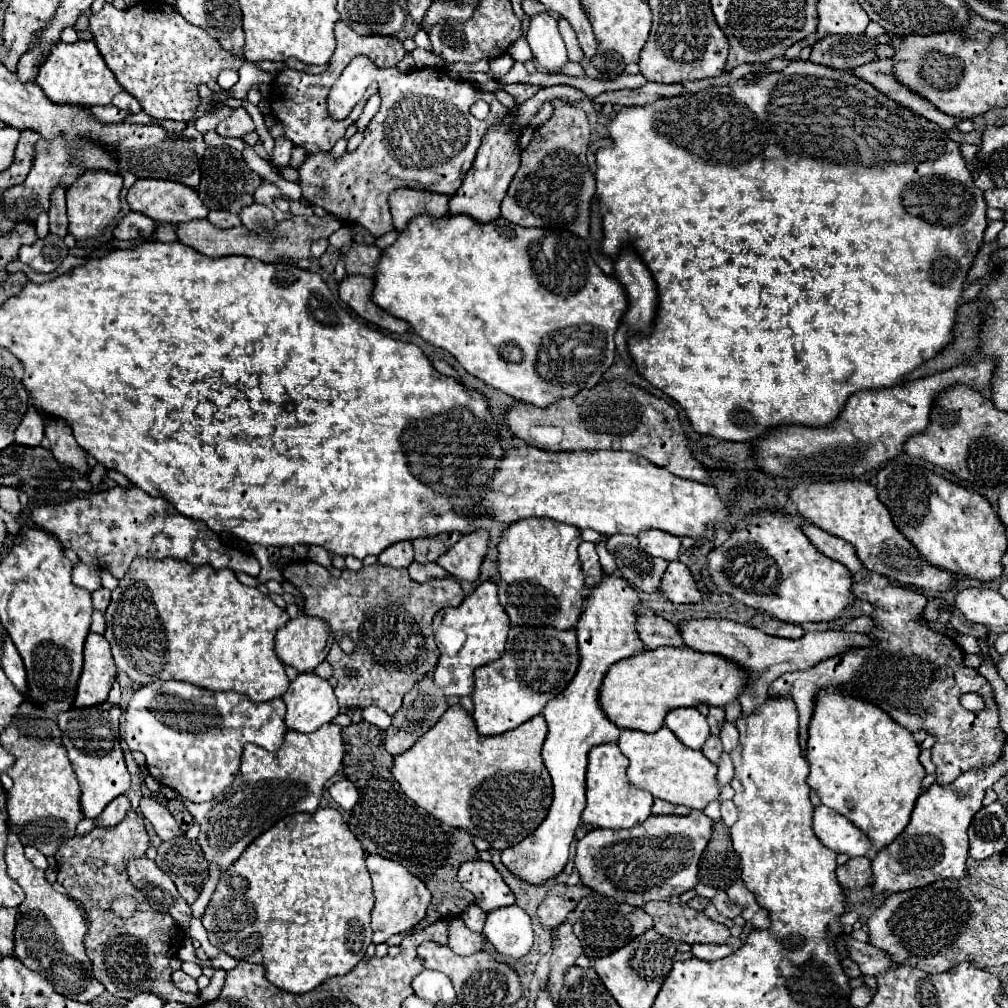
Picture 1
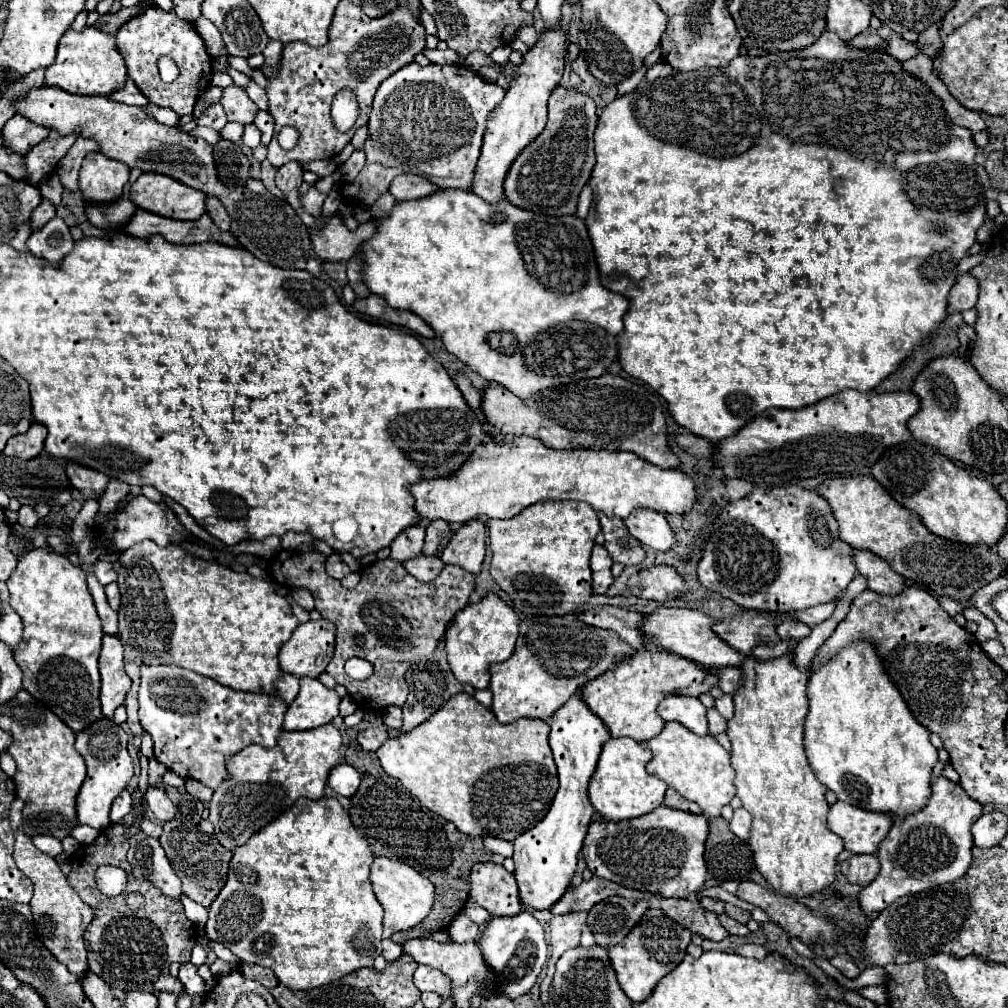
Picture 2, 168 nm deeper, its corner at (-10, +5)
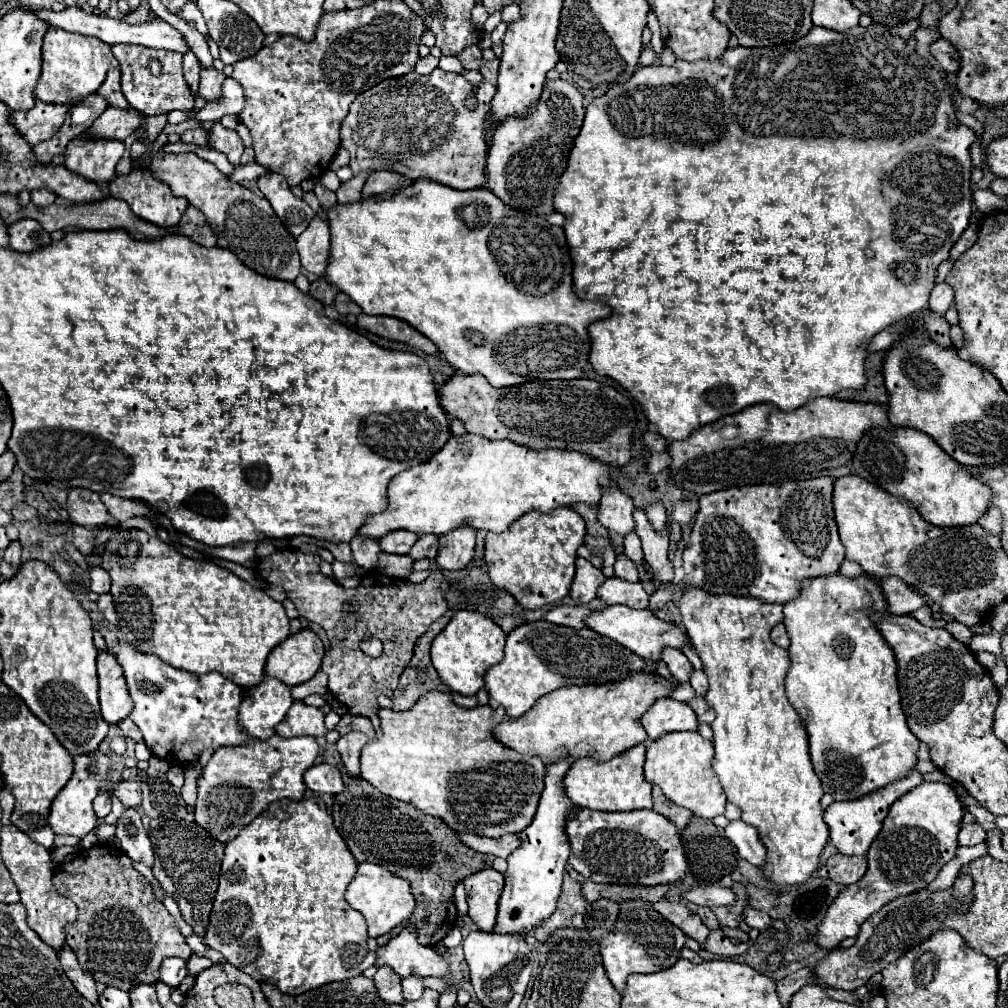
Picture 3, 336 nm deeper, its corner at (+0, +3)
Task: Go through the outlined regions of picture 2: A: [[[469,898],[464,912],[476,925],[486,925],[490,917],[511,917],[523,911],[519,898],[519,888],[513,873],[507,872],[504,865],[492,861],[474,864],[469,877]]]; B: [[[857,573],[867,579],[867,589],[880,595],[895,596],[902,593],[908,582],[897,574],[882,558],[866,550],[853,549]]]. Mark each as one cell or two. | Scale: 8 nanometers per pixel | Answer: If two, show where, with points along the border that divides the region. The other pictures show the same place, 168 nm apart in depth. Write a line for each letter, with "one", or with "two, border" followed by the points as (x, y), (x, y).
A: two, border (468, 904), (472, 903), (483, 907), (490, 916)
B: one

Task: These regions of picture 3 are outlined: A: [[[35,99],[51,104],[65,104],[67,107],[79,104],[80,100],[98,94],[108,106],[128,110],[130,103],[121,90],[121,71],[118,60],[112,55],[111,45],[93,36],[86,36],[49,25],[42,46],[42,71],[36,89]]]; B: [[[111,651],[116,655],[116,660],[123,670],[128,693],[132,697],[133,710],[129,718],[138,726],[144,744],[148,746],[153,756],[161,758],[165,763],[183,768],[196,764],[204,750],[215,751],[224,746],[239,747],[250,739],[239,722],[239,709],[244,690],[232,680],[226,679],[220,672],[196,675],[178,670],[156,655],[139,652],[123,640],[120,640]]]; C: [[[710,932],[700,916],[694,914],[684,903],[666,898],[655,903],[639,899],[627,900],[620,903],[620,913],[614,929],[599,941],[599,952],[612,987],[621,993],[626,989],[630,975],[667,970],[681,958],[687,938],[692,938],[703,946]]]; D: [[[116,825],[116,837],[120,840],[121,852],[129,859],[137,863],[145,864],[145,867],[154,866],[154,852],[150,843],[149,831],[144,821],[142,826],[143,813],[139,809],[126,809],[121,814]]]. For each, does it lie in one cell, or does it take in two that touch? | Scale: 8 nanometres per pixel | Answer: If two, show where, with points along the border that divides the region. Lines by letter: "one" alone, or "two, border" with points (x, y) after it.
A: two, border (118, 67), (111, 68), (106, 73), (96, 93)
B: one
C: two, border (653, 903), (652, 906), (687, 937)
D: one

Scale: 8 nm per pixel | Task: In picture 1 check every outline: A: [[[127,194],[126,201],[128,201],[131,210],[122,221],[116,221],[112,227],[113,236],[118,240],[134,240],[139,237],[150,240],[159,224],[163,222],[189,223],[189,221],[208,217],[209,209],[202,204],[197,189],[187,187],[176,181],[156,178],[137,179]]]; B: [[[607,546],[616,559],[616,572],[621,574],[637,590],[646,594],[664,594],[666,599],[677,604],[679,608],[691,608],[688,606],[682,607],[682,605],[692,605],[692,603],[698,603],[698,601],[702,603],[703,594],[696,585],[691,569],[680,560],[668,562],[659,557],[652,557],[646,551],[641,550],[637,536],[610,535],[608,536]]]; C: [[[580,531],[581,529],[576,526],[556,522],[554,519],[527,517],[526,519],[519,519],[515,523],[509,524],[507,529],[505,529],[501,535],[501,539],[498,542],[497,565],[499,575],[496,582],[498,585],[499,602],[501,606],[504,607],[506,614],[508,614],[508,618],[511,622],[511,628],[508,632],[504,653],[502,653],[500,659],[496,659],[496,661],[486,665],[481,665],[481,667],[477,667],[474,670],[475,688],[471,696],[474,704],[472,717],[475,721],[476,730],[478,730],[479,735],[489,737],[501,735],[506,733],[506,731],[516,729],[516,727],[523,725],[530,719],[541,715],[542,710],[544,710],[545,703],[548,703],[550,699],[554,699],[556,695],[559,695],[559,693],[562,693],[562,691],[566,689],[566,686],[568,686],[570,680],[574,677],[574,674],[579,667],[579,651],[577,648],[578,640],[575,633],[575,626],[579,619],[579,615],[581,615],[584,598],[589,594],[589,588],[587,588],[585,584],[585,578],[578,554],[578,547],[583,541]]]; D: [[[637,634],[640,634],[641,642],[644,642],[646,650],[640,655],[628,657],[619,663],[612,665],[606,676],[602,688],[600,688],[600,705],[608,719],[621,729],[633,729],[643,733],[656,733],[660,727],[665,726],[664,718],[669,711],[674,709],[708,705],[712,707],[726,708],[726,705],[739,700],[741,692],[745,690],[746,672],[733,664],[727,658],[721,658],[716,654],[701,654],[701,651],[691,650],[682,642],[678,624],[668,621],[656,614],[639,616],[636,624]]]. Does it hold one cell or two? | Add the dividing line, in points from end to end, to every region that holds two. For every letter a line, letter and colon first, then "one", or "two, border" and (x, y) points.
A: two, border (131, 210), (147, 215), (158, 224)
B: two, border (669, 562), (660, 579), (659, 589), (661, 593)
C: two, border (511, 626), (533, 625), (542, 627), (548, 625), (556, 629), (574, 629)
D: two, border (683, 645), (664, 645), (646, 650)

